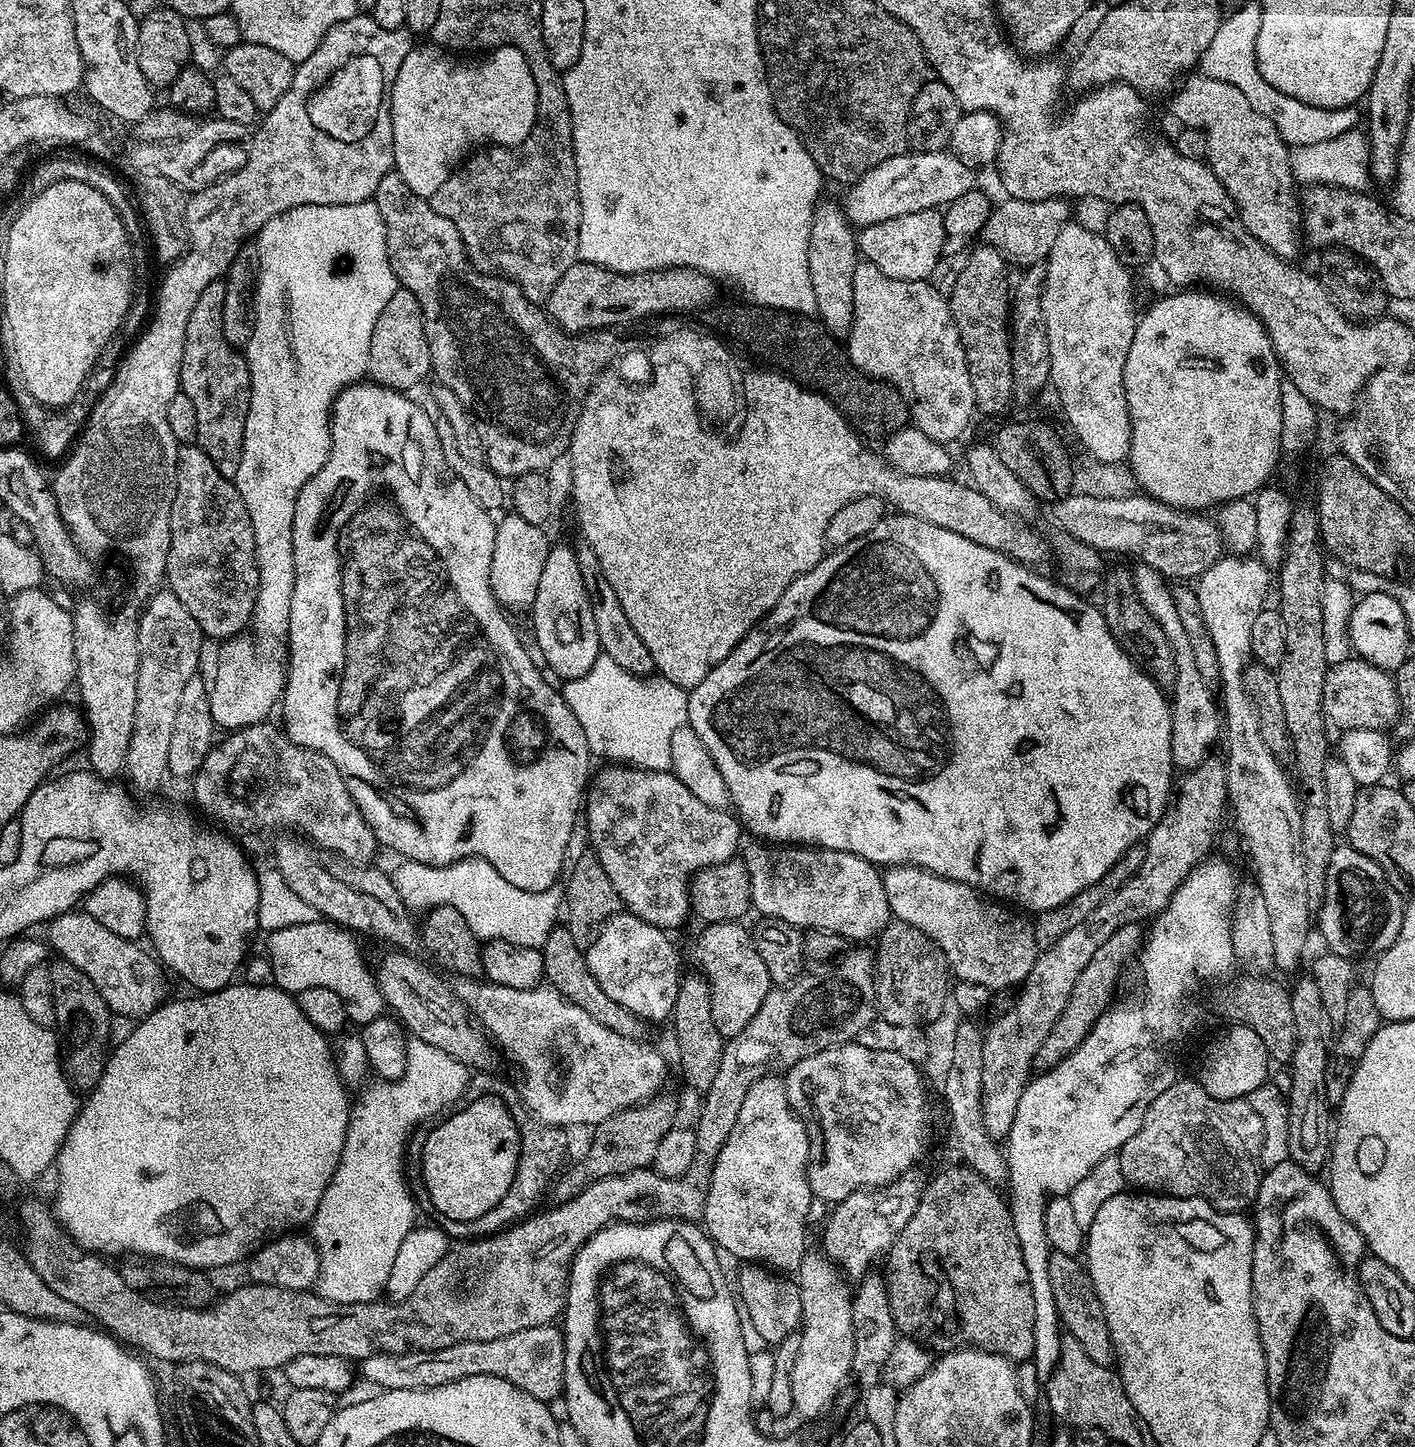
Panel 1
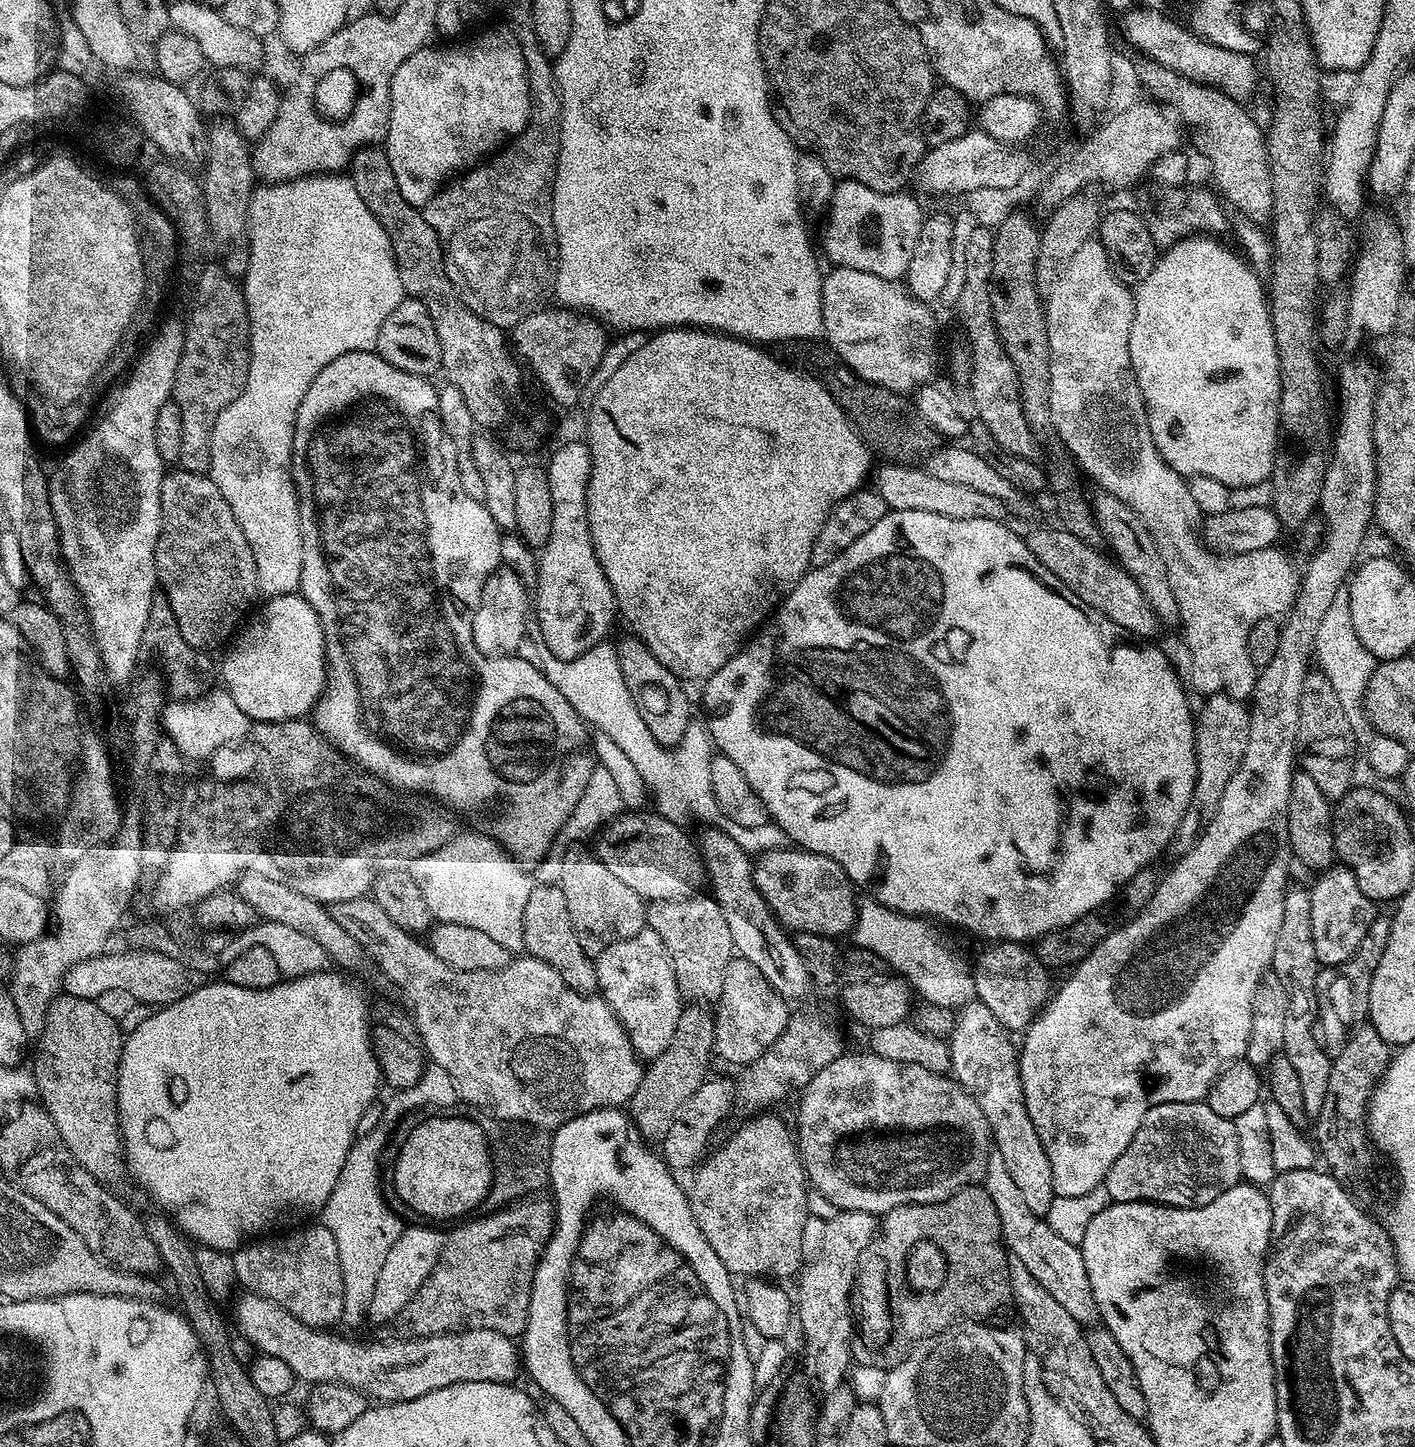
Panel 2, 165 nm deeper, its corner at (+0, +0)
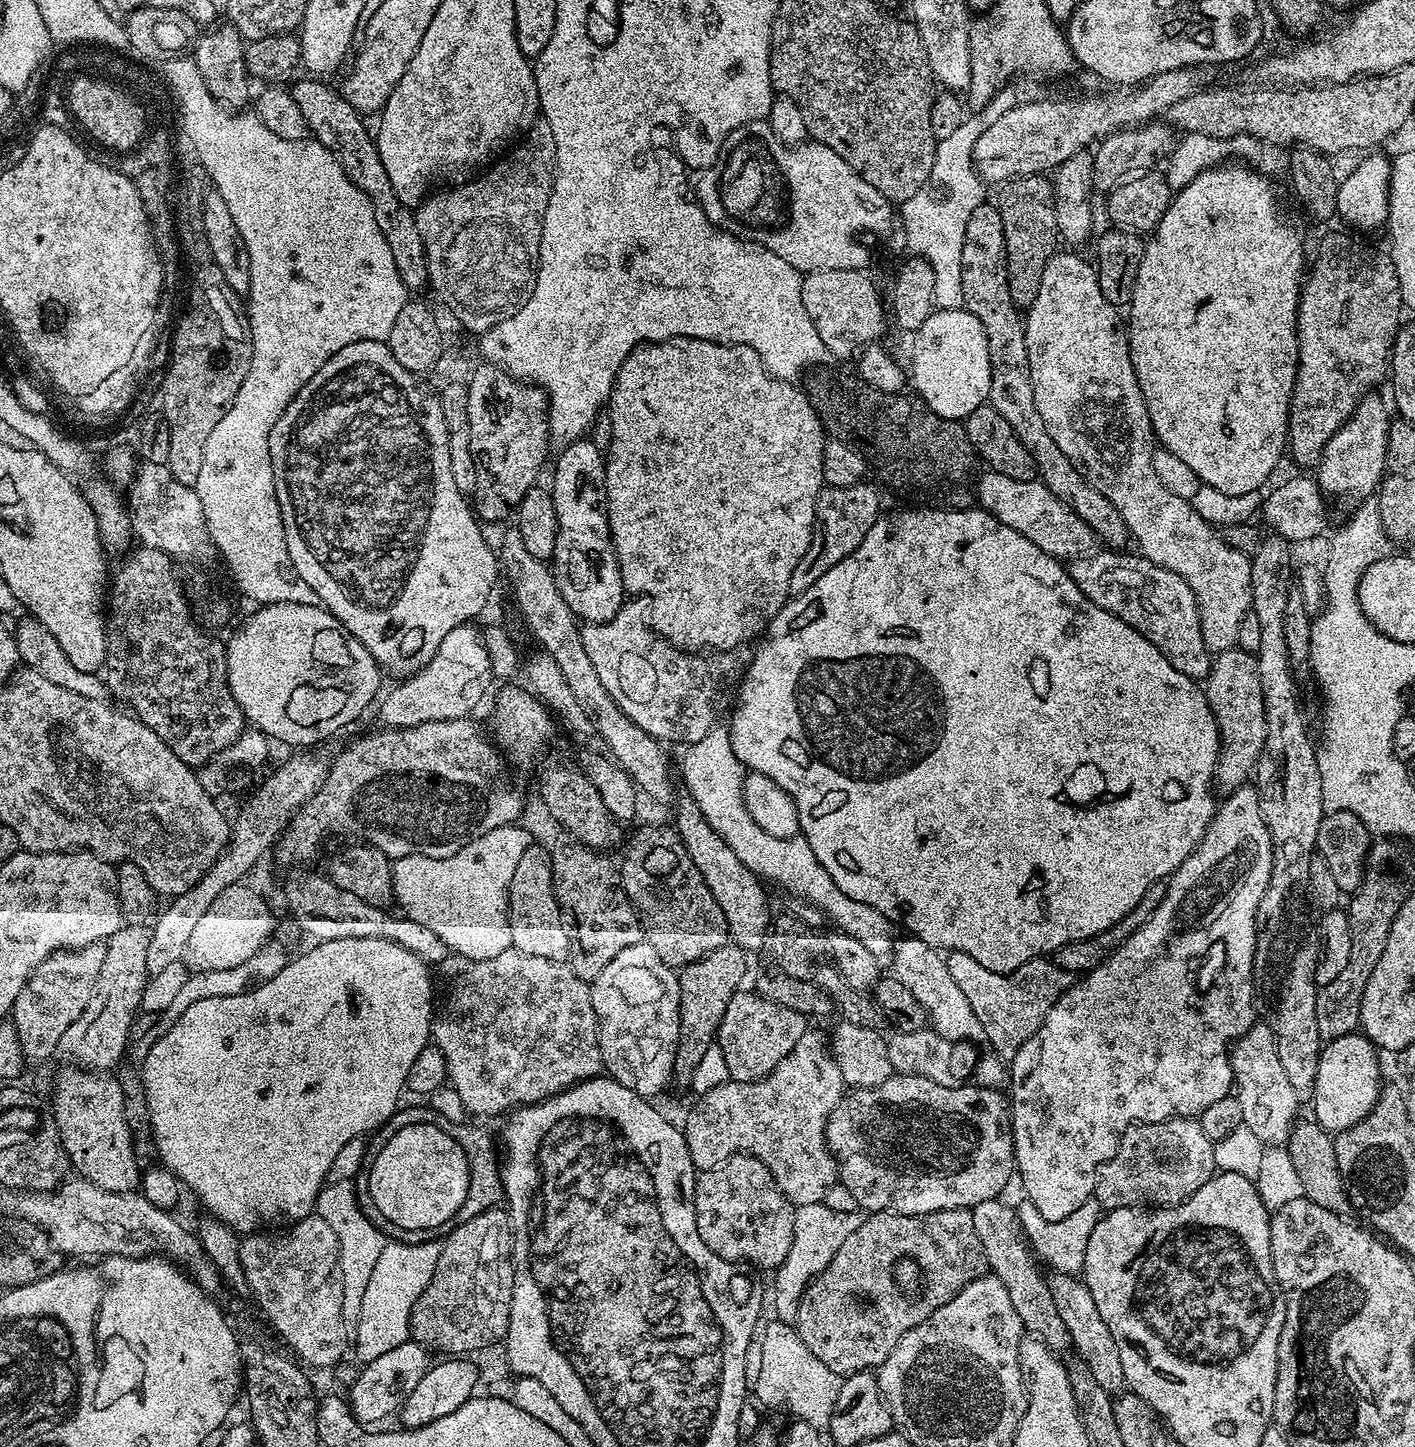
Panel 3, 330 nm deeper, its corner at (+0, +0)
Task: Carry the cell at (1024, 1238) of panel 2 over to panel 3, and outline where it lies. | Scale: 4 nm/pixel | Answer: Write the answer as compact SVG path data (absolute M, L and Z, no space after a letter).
M1052 1274L1047 1281L1054 1306L1058 1306L1062 1322L1066 1322L1066 1330L1078 1358L1087 1366L1090 1374L1094 1374L1094 1382L1098 1382L1102 1390L1109 1394L1119 1393L1125 1387L1122 1357L1118 1354L1118 1342L1114 1342L1114 1334L1110 1334L1110 1326L1102 1322L1102 1314L1098 1314L1098 1306L1094 1306L1094 1294L1085 1286L1083 1279L1072 1274Z

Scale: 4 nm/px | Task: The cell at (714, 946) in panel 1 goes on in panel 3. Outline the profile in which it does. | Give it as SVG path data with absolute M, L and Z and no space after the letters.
M737 990L734 998L730 998L730 1006L726 1006L726 1014L722 1014L722 1026L716 1032L715 1043L720 1045L725 1055L731 1079L754 1082L771 1074L778 1062L798 1046L798 1038L809 1031L810 1020L798 1014L798 1010L778 1006L778 1002L770 1002L755 991L744 991Z

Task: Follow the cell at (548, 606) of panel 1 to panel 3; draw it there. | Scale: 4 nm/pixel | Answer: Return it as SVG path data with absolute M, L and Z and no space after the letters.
M588 438L565 443L561 448L564 449L556 460L550 483L554 510L558 514L558 542L550 561L551 570L562 598L566 598L566 606L570 606L576 617L590 624L601 624L614 618L626 603L622 574L608 525L606 456L601 445L599 448L591 444Z

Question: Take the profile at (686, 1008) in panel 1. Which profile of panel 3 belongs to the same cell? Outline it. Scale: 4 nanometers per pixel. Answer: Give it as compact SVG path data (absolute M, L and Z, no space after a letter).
M648 824L640 828L628 840L624 848L624 857L618 860L620 884L626 890L630 902L636 907L640 924L644 927L644 940L656 951L658 958L673 970L679 970L690 962L698 962L706 954L723 948L729 943L726 914L722 914L722 906L710 894L710 886L706 886L706 878L694 866L686 846L680 841L675 827L659 828L656 824Z

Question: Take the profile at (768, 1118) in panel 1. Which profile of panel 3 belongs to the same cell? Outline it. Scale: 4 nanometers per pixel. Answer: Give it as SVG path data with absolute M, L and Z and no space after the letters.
M737 1154L726 1158L726 1162L714 1165L712 1169L701 1171L696 1178L696 1197L692 1204L696 1207L698 1234L702 1242L706 1242L706 1246L710 1246L710 1250L714 1250L714 1254L723 1260L770 1270L776 1270L786 1262L794 1241L796 1208L777 1186L772 1171L757 1156Z

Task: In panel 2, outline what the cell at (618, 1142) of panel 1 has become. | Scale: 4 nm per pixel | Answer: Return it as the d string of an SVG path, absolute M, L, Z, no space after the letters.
M695 1002L681 1007L674 1038L662 1054L658 1054L644 1069L642 1082L634 1090L626 1111L632 1124L645 1142L661 1142L669 1133L679 1108L706 1081L708 1059L713 1059L716 1046L716 1017L703 1004Z

